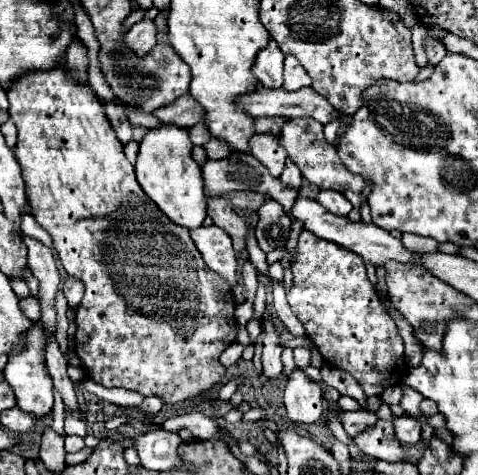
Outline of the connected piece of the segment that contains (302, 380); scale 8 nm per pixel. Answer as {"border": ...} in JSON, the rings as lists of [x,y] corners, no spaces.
{"border":[[[295,368],[285,386],[285,408],[291,422],[313,424],[323,414],[323,396],[317,382],[309,380],[301,368]]]}

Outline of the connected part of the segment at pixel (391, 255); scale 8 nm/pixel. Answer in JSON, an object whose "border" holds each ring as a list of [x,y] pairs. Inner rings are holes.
{"border":[[[299,196],[295,200],[295,206],[291,208],[291,216],[297,218],[299,222],[303,222],[303,226],[307,230],[311,230],[315,236],[325,238],[329,242],[335,242],[355,254],[359,254],[365,262],[371,262],[373,266],[381,266],[389,260],[397,260],[397,262],[407,262],[411,260],[411,254],[407,254],[407,250],[403,248],[401,240],[395,240],[387,230],[375,226],[375,224],[363,224],[363,222],[351,222],[349,218],[343,216],[335,216],[331,212],[327,212],[323,206],[319,206],[317,200],[313,198],[303,198]]]}

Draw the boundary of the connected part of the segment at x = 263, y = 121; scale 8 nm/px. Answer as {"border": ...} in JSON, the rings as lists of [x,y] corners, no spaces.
{"border":[[[255,118],[255,130],[257,132],[281,132],[281,126],[285,124],[285,118]]]}

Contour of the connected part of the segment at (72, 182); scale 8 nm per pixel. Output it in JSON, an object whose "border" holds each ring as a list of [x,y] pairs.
{"border":[[[63,62],[63,66],[55,66],[55,70],[35,70],[31,74],[23,74],[23,78],[19,78],[19,82],[15,82],[15,86],[11,86],[7,96],[9,96],[9,118],[15,122],[15,126],[19,130],[17,146],[13,148],[13,152],[23,168],[23,178],[27,184],[27,198],[29,198],[31,214],[51,234],[53,246],[55,246],[59,260],[61,260],[63,268],[67,270],[67,274],[83,280],[83,284],[85,284],[85,296],[75,312],[75,324],[77,324],[75,352],[81,358],[83,366],[87,368],[87,376],[105,388],[127,388],[127,390],[137,390],[145,396],[157,394],[165,402],[171,402],[171,404],[177,404],[185,398],[209,392],[213,388],[213,384],[217,384],[225,374],[225,368],[219,364],[219,354],[229,344],[233,344],[237,338],[235,300],[233,300],[233,294],[231,294],[231,288],[227,286],[227,282],[223,282],[213,270],[207,270],[207,266],[203,266],[203,258],[199,258],[199,250],[193,244],[189,230],[185,226],[171,222],[155,206],[155,202],[151,202],[151,198],[147,198],[147,194],[143,192],[143,188],[139,186],[139,182],[135,178],[133,166],[127,162],[127,158],[123,154],[123,144],[115,138],[115,132],[111,130],[111,122],[107,122],[107,116],[103,114],[103,106],[99,106],[99,96],[93,92],[93,88],[89,84],[75,82],[67,72],[65,62]]]}

